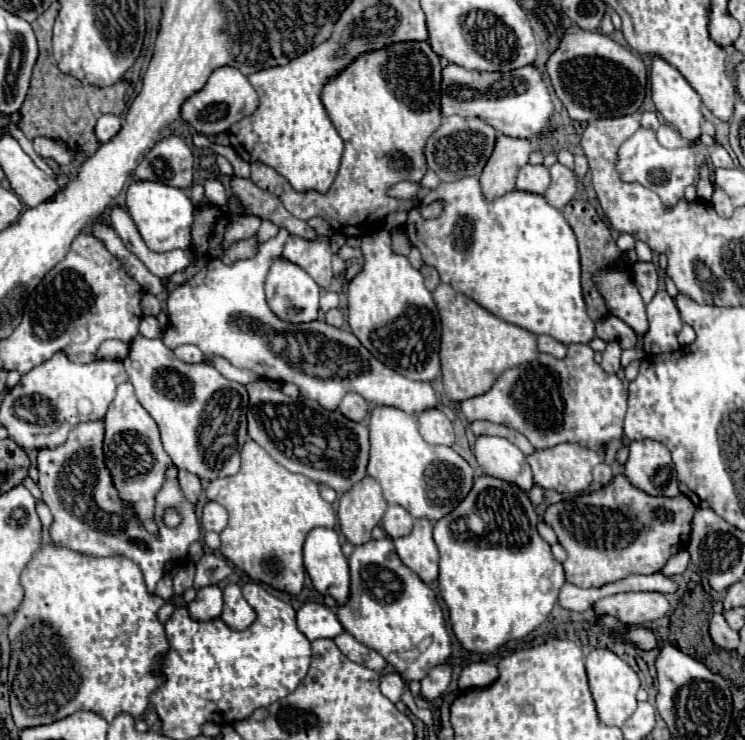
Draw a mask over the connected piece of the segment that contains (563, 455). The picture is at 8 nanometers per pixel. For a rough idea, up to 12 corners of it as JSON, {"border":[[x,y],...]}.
{"border":[[559,444],[527,456],[535,484],[583,492],[603,452]]}

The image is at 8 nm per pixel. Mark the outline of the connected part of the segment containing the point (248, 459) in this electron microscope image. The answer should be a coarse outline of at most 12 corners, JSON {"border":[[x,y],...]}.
{"border":[[249,438],[205,494],[229,512],[221,554],[287,594],[303,542],[337,514]]}

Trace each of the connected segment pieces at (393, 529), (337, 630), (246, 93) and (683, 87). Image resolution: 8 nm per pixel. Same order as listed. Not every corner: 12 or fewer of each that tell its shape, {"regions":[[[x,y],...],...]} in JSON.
{"regions":[[[389,506],[383,530],[391,538],[407,536],[413,516],[403,506]],[[323,604],[297,610],[297,628],[313,642],[343,632],[339,618]],[[237,68],[211,74],[183,104],[205,136],[251,116],[257,92]],[[653,58],[657,112],[681,138],[697,144],[701,98],[661,58]]]}

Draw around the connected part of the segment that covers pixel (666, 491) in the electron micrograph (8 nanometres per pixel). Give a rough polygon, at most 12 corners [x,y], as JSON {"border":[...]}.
{"border":[[629,444],[629,482],[649,496],[679,494],[669,450]]}

